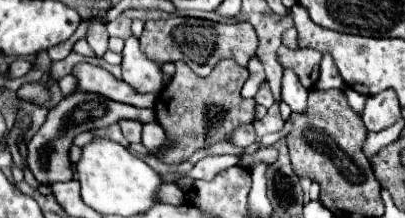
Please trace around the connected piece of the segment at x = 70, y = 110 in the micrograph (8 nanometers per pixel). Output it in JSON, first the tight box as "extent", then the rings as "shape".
{"extent":[27,91,155,185],"shape":[[[75,91],[69,97],[63,97],[59,101],[59,105],[49,111],[47,121],[37,131],[37,135],[27,143],[27,165],[29,165],[31,173],[43,185],[73,179],[73,167],[71,167],[69,155],[67,155],[67,151],[69,151],[69,147],[73,143],[73,137],[83,133],[83,131],[109,127],[109,125],[117,123],[119,119],[127,119],[127,117],[137,119],[141,123],[155,121],[155,113],[151,109],[139,109],[139,107],[133,107],[133,105],[117,103],[117,101],[111,101],[111,99],[107,99],[107,97],[99,95],[99,93]]]}

